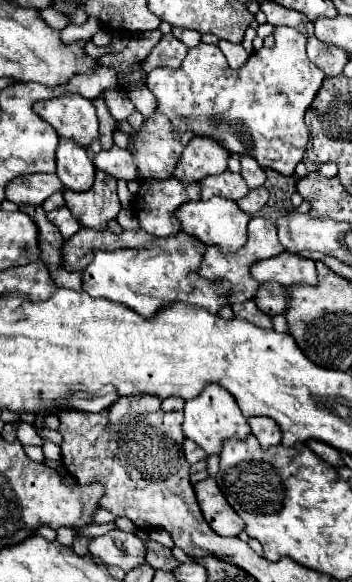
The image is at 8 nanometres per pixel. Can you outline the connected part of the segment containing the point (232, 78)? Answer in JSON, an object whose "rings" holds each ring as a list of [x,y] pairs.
{"rings":[[[284,25],[274,29],[274,47],[252,53],[240,69],[232,69],[216,45],[192,47],[178,69],[156,67],[148,73],[146,87],[156,97],[156,111],[130,135],[138,179],[170,179],[182,149],[198,135],[220,141],[230,153],[254,157],[260,167],[294,175],[308,143],[304,113],[324,77],[306,57],[306,37]]]}

